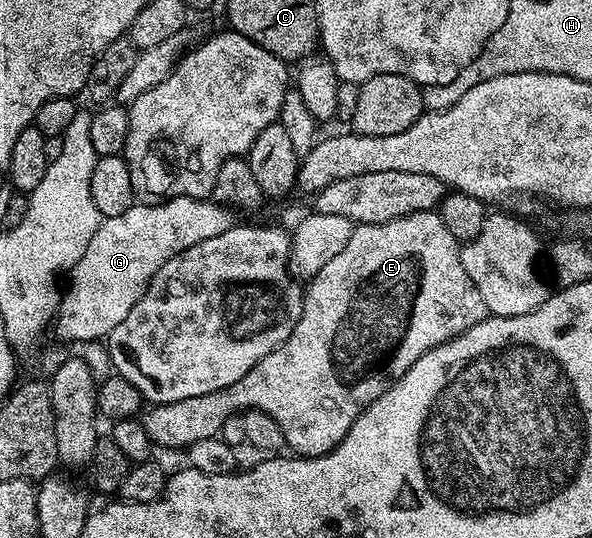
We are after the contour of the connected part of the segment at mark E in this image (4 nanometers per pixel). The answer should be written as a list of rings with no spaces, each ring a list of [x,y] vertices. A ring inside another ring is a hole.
[[[433,210],[416,212],[410,216],[395,218],[391,222],[383,222],[382,224],[356,225],[353,228],[350,241],[347,242],[346,246],[335,258],[327,262],[327,266],[323,266],[313,276],[313,279],[308,281],[303,295],[305,297],[303,312],[293,333],[275,351],[267,354],[267,358],[263,358],[254,368],[247,370],[247,374],[243,374],[243,378],[239,378],[239,382],[235,382],[223,390],[215,390],[211,394],[203,394],[199,398],[182,398],[180,402],[154,404],[148,409],[149,413],[147,413],[148,411],[144,413],[143,423],[145,429],[158,449],[181,448],[181,450],[188,450],[195,442],[203,442],[203,438],[211,438],[218,435],[223,422],[227,422],[227,418],[244,414],[250,408],[254,408],[255,410],[263,410],[267,414],[271,414],[271,418],[275,418],[275,422],[279,422],[279,430],[283,430],[283,438],[286,445],[290,449],[293,447],[292,451],[296,455],[322,456],[327,454],[335,446],[339,446],[339,442],[343,442],[347,430],[351,430],[351,426],[359,418],[359,414],[365,411],[367,406],[371,406],[371,402],[379,399],[388,388],[393,387],[399,378],[403,378],[403,374],[407,374],[407,370],[411,370],[411,366],[415,366],[415,362],[419,362],[419,358],[423,354],[427,354],[427,350],[431,350],[435,346],[439,346],[443,342],[447,342],[467,330],[471,330],[471,326],[478,324],[487,315],[483,298],[479,295],[479,290],[475,290],[475,282],[471,282],[471,278],[467,278],[467,270],[463,270],[461,265],[459,242],[451,234],[451,230],[447,226],[443,226],[441,215]]]

